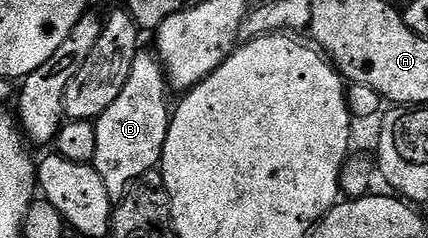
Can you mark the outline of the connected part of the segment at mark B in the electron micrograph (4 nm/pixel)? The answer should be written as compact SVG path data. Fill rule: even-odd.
M140 50L137 58L133 58L133 70L129 70L129 82L117 94L117 99L109 110L105 110L99 119L94 121L97 130L97 154L93 166L97 174L101 174L101 182L105 182L105 190L109 190L109 198L118 202L121 197L131 189L131 185L141 178L141 174L156 171L163 159L163 147L167 137L167 125L169 123L169 104L167 108L167 75L163 73L163 65L158 56L151 50Z

